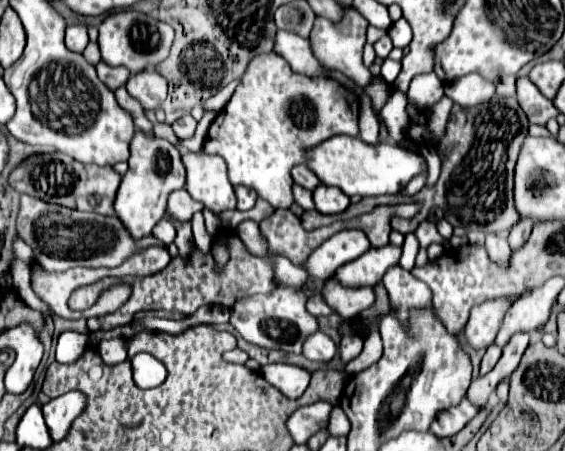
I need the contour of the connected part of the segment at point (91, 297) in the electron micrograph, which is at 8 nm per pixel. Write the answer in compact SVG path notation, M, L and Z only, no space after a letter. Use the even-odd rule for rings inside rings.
M230 233L228 237L228 247L230 247L230 261L224 265L224 275L218 275L216 271L216 261L214 257L202 255L198 249L190 255L188 261L184 261L182 257L176 257L168 263L166 269L158 271L156 275L150 277L124 277L124 279L116 279L116 277L104 277L92 285L80 287L78 291L74 291L68 299L68 307L76 309L76 311L84 311L88 307L92 307L100 295L102 289L110 287L112 283L130 283L132 285L132 295L130 299L114 313L104 315L104 317L92 317L88 319L88 327L90 331L94 329L112 329L116 325L122 323L130 323L134 319L134 313L138 311L146 311L146 309L164 309L164 311L180 311L182 315L192 315L200 305L204 303L218 303L224 307L232 307L234 301L238 297L248 297L252 293L270 293L274 289L274 271L272 265L260 257L254 257L246 251L246 247L242 245L242 241Z

